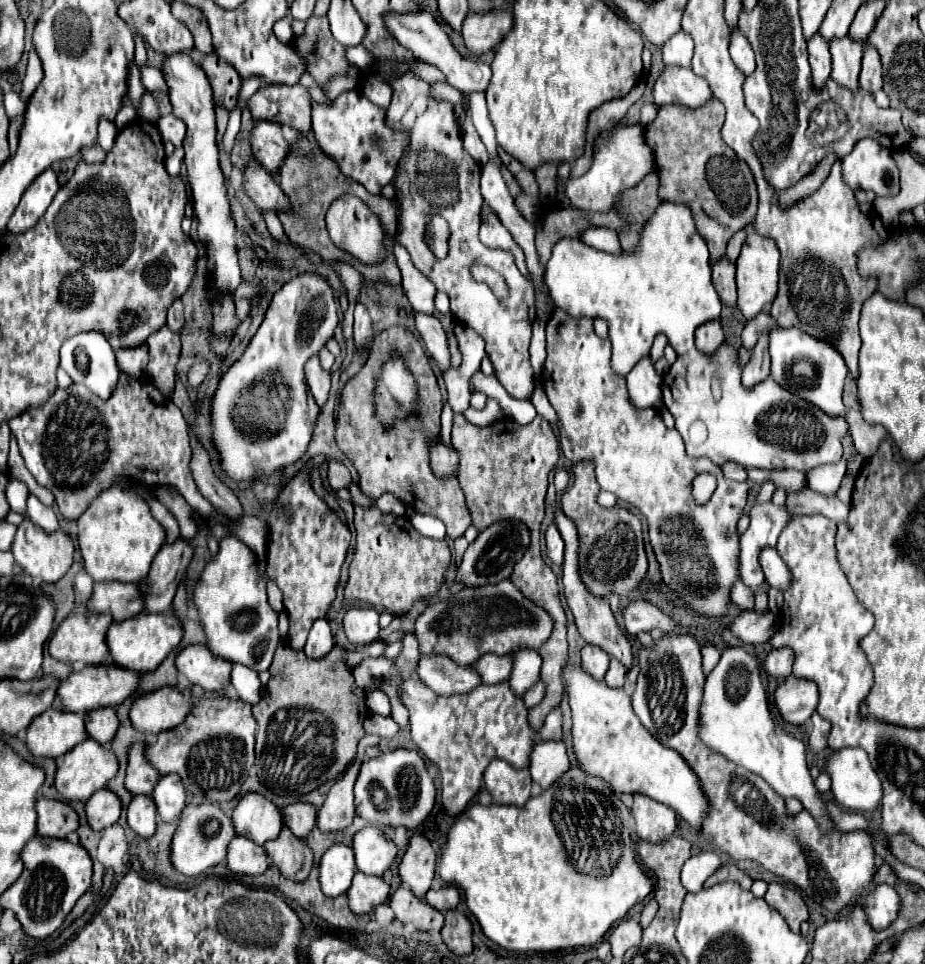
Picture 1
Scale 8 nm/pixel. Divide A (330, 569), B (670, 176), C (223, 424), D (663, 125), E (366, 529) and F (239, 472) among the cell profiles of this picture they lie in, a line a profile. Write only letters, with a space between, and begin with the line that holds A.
A
B D
C F
E

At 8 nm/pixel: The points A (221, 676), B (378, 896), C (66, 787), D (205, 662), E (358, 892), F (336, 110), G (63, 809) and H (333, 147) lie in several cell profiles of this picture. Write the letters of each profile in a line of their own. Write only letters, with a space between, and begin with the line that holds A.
A D
B E
C
F H
G

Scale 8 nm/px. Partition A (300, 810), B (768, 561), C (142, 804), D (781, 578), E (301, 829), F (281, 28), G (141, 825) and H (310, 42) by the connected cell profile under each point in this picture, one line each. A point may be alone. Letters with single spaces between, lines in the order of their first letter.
A E
B D
C G
F
H

